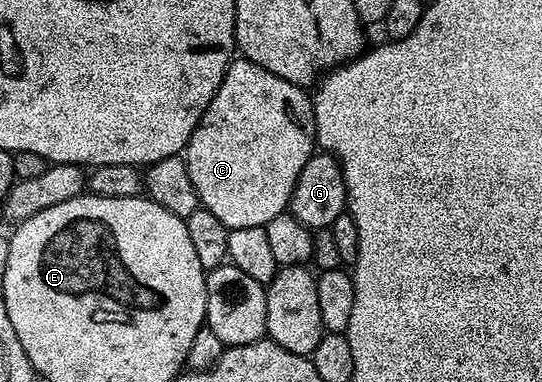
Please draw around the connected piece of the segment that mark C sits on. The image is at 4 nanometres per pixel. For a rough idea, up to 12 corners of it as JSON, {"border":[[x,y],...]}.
{"border":[[232,59],[185,149],[229,230],[288,211],[310,95]]}

